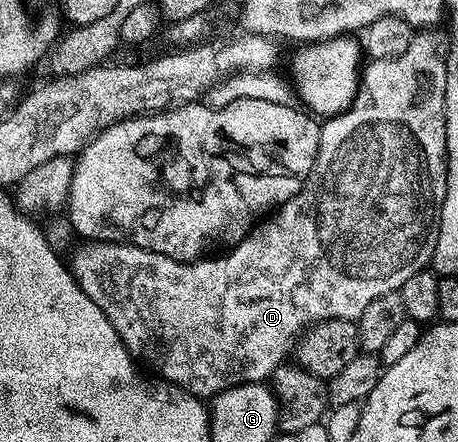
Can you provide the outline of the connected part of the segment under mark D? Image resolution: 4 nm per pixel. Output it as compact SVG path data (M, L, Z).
M335 116L329 117L321 125L320 146L314 159L314 165L310 171L310 177L306 179L300 191L292 199L287 200L273 214L267 215L257 226L250 229L250 235L245 236L241 242L233 245L229 249L227 256L218 256L215 260L199 258L189 262L174 260L170 256L165 256L159 252L153 252L147 248L141 248L129 242L119 242L116 240L92 240L82 242L74 252L74 264L72 260L72 271L74 280L100 306L104 318L112 322L116 334L124 342L124 346L134 357L135 361L147 364L151 368L151 373L157 374L161 379L167 380L170 384L178 384L182 388L187 388L191 394L199 398L213 398L218 393L231 388L237 384L257 384L269 378L275 370L291 355L292 349L303 331L321 320L353 320L357 321L360 314L364 314L364 306L380 294L397 292L408 282L412 274L423 271L434 259L434 247L438 237L438 214L440 211L439 201L436 199L436 190L428 190L428 180L424 174L422 160L414 148L404 148L404 156L398 156L398 166L394 168L386 166L386 170L396 170L398 172L374 172L378 176L324 176L324 166L340 146L340 142L348 136L344 134L350 124L340 124L338 128Z

